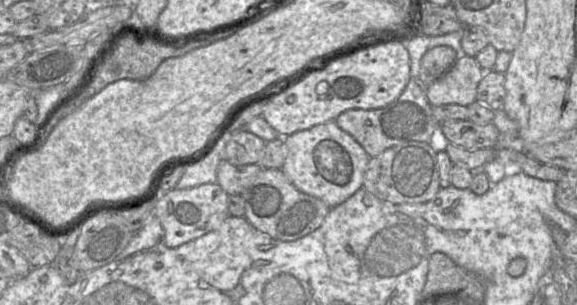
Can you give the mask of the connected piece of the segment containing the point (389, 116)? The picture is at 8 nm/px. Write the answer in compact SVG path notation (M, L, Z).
M410 79L406 88L394 102L380 109L349 109L341 113L336 124L351 135L370 158L380 155L386 149L404 142L428 143L439 124L433 114L432 105L426 97L426 90L418 79Z

